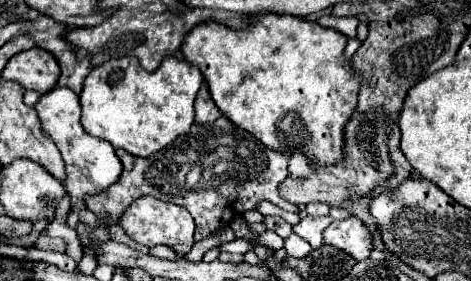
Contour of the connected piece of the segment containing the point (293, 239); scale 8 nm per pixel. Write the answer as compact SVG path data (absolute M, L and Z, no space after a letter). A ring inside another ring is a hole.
M293 233L285 239L285 249L287 249L287 255L291 255L291 257L303 257L311 251L311 245Z

